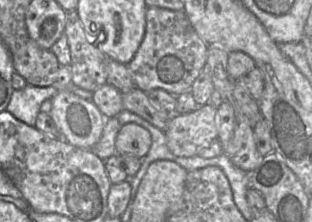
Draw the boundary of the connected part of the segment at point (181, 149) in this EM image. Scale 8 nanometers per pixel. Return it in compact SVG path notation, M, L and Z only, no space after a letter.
M210 103L190 113L173 113L165 130L169 150L179 157L193 157L218 139L217 108Z

